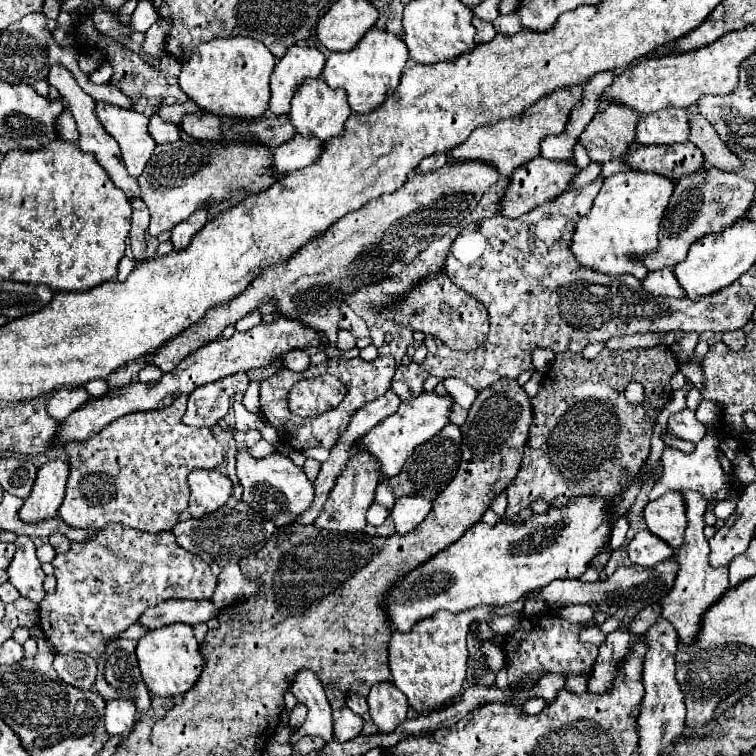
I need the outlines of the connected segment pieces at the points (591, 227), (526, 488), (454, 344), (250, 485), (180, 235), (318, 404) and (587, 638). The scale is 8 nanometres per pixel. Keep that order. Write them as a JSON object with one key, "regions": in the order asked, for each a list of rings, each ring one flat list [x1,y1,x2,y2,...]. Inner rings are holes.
{"regions":[[[626,170,608,176,594,198,590,212,576,222,570,242,574,258,582,266,600,274,632,274,642,280,646,276,646,266,640,262,640,258,658,248,660,220,672,190,674,180,660,174]],[[668,346,638,348,638,350,626,350,626,352,602,350,594,360,586,360,582,358,582,354,570,354,570,352,556,354,554,362,544,374,540,392,534,398,530,398,534,420,530,426,530,438,524,448,522,466,516,478,506,488,506,496,508,496,506,518,512,520,514,516,520,514,520,510,528,508,534,500,566,506,570,498,582,496,582,494,598,494,606,498,606,502,610,502,610,498,620,496,628,488,628,482,646,464,646,458,650,454,652,426,656,422,658,408,662,410,666,402,670,400,670,394,672,394,670,378,676,370,678,370,678,364],[632,380,640,382,646,390,644,392,646,400,642,406,632,406,624,398,624,390,628,382]],[[444,270,428,276,426,280,412,286,406,294,402,294,400,300,382,306,376,310,382,318,396,322,400,326,412,326,414,330,420,330,424,334,432,334,438,340,442,340,448,348,470,352,482,342,486,342,486,334,490,332,490,318,486,314,486,308,474,300,474,296,466,294,460,286,456,286],[416,312,416,316,412,316]],[[248,446,240,448,236,454,236,474,238,474,238,480,244,488,242,500,252,510,256,510,258,514,272,520,278,528,290,524,298,514,308,510,310,502,314,498,314,484,306,478,304,470,300,466,296,466,288,456,282,456,278,452,274,452,266,458,254,460,250,456]],[[210,204,204,206,202,210,196,210,188,220,184,220,184,222,180,222,180,224,176,224,172,228,172,244,174,244,174,250,186,248,190,244,192,236,208,222,208,218,206,218,208,216,208,208,210,208]],[[334,376,306,378,294,384,288,394,288,406,298,416,318,416,342,402,344,386]],[[594,626,584,628,584,630,580,632,580,638,582,638,584,642,592,642,592,644,596,644,596,646,600,646,600,644,606,640,606,636,600,632,600,628,594,628]]]}

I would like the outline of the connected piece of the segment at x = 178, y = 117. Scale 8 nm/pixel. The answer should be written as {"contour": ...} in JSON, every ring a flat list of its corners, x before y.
{"contour":[[190,99,185,103,164,105,158,111,158,115,163,121,172,122,176,125,180,125,183,117,190,113,203,113,203,111]]}

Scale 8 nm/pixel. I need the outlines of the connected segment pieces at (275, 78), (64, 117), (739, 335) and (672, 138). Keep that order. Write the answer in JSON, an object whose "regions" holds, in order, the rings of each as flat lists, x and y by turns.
{"regions":[[[308,44,290,46,286,58,278,60,270,78,270,90,272,90,270,112,276,116,288,114,290,100,298,90,298,86,306,78,318,78,322,74,324,62,326,56,316,46]],[[64,110,60,116,58,116,58,134,60,138,68,140,68,142,74,142,78,138,78,130,76,130,76,122,74,122,74,116]],[[744,330,724,332,722,342,724,342,728,348,732,348,732,350,740,350,740,348,744,348,744,344,746,344,746,334,744,334]],[[666,108,638,118,638,144,674,144,686,142,690,136,690,120,686,108]]]}

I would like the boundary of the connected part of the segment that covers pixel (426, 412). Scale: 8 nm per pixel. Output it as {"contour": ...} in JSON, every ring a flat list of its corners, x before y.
{"contour":[[422,392,418,398,414,398,412,402,402,402,398,406,398,410,382,420,378,426,374,426,374,430,370,430,366,436,362,436,356,446,362,452,372,454,378,464,380,464,380,476,388,478,400,472,402,464,408,460,408,456,412,454,412,450,426,442,428,438,432,438,436,432,440,432,450,420,450,406,452,406,452,398,450,396,438,396,438,394,430,394,430,392]]}

